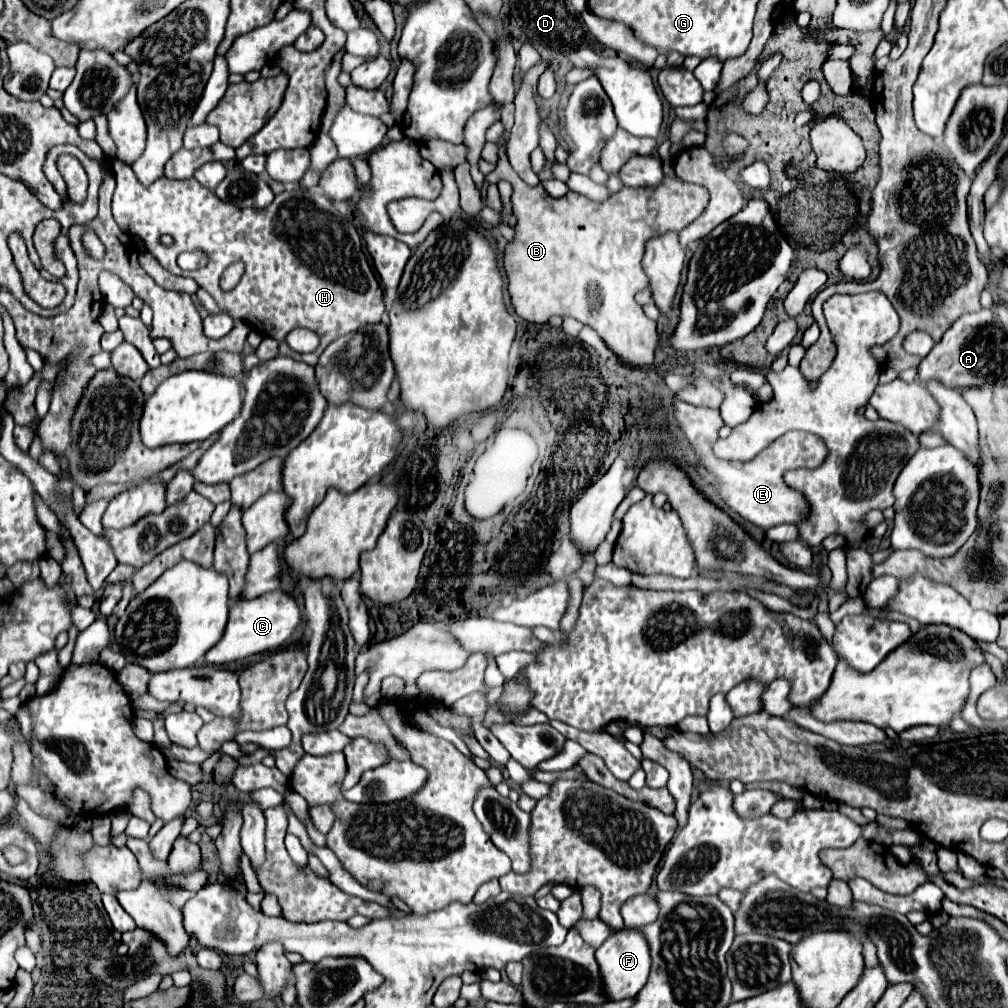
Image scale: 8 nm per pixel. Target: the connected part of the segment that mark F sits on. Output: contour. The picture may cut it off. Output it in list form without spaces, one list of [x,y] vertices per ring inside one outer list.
[[[634,928],[632,930],[622,930],[622,932],[610,936],[596,950],[596,960],[598,960],[600,976],[602,976],[602,982],[604,982],[604,1000],[606,1002],[616,1002],[616,1000],[622,1000],[622,998],[636,996],[648,980],[650,962],[652,962],[646,938]]]

